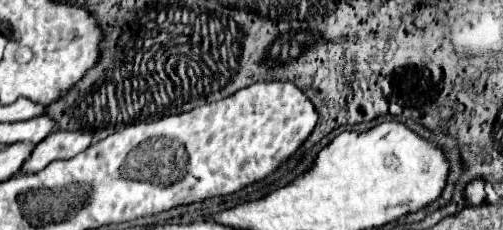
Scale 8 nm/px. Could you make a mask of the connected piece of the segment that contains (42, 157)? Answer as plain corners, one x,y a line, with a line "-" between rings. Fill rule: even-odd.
67,130
57,132
57,136
49,136
49,140
43,140
41,144
35,146
29,164
25,164
25,172
39,172
57,158
77,156
79,152
91,146
91,138
93,136
87,132
67,132

